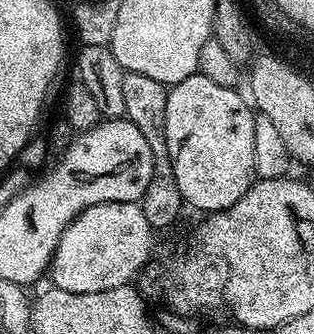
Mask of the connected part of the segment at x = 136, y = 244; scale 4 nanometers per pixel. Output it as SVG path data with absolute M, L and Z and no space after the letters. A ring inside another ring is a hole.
M134 201L125 203L101 203L85 210L75 217L75 222L63 232L55 256L49 266L50 284L61 291L109 291L122 285L132 284L143 264L151 257L151 236L153 230L149 219L145 219L142 204Z

